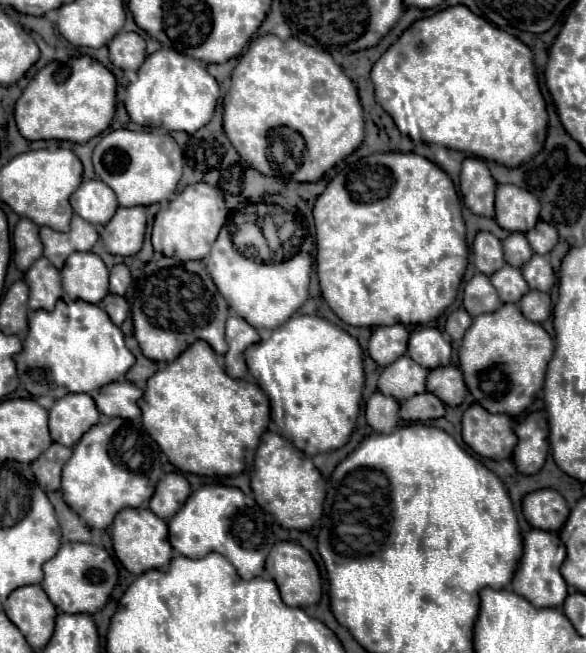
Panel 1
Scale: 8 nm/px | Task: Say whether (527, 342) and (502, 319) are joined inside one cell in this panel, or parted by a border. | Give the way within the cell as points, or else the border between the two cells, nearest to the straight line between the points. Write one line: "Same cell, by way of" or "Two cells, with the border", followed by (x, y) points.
Same cell, by way of (526, 342)

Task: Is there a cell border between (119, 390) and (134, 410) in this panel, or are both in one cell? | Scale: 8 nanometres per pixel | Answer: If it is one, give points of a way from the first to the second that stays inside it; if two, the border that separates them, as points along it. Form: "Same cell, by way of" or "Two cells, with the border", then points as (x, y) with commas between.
Same cell, by way of (128, 409)

